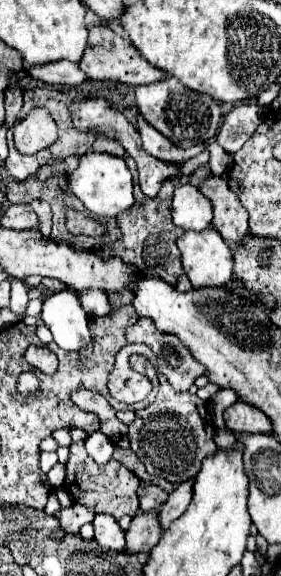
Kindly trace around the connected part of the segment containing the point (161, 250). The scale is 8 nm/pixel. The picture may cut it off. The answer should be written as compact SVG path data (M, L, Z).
M124 154L124 160L134 176L134 206L130 206L130 210L118 214L118 226L122 228L122 238L100 246L98 250L104 256L120 256L124 262L134 264L142 270L144 276L158 276L162 280L166 280L168 284L176 284L178 276L184 274L182 264L180 264L180 250L176 246L176 240L182 236L182 228L174 226L172 216L170 216L170 202L172 202L172 192L174 192L174 184L172 180L164 180L160 192L154 198L148 198L142 194L140 186L138 186L138 170L136 170L136 162L130 158L130 154Z

